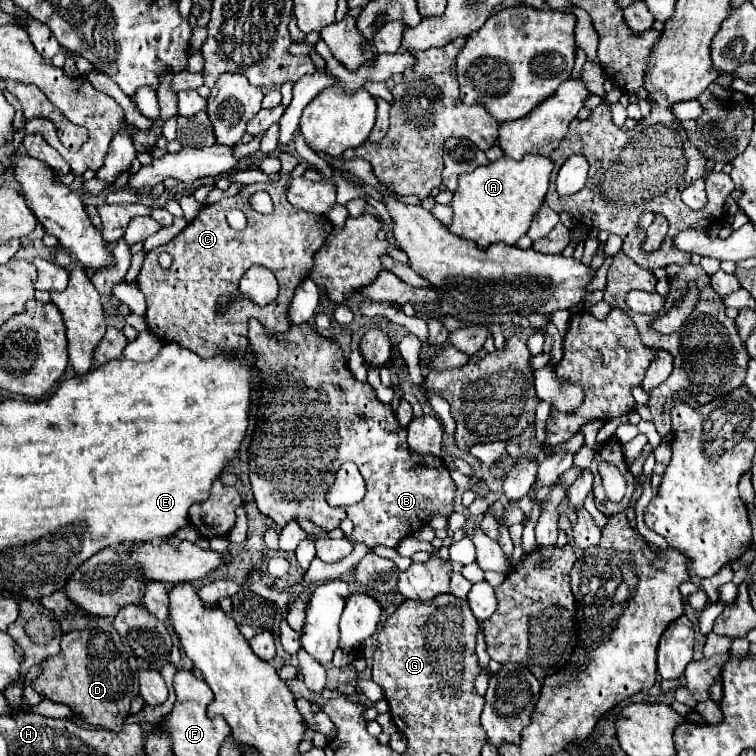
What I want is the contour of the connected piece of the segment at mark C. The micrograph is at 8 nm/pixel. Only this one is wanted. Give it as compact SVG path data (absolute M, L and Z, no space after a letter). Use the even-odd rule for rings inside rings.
M281 153L279 159L283 167L277 183L245 185L235 197L201 207L199 215L173 241L147 253L141 273L137 275L137 287L147 299L147 327L161 343L177 343L191 349L199 357L209 359L221 351L245 353L249 347L247 321L251 317L257 317L275 333L285 333L291 329L287 311L295 287L309 277L313 269L313 255L329 237L333 223L327 217L301 213L285 201L285 181L291 181L289 171L297 165L297 159L289 153ZM259 189L273 197L275 209L271 215L261 215L249 205L249 197ZM231 207L245 213L247 227L243 231L231 229L225 221L225 211ZM163 251L173 255L173 265L169 269L161 269L157 263L157 255ZM251 265L263 265L277 277L279 297L271 305L253 305L253 301L239 291L239 281ZM221 297L229 297L231 303L219 313L217 303Z

